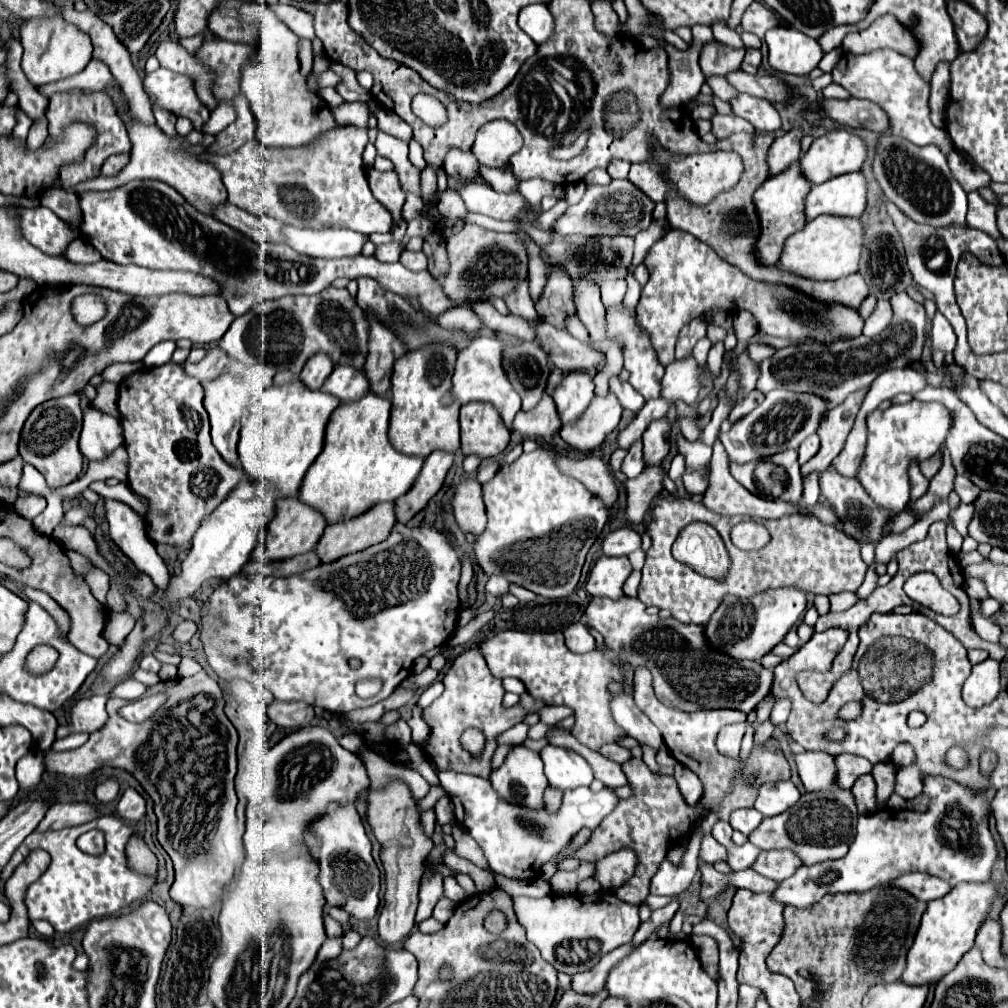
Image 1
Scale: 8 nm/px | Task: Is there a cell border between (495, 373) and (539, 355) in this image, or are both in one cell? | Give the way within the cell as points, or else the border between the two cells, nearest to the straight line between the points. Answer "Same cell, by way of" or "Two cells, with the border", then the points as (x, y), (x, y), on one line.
Two cells, with the border (505, 345), (503, 366), (513, 388), (522, 398), (522, 409)

